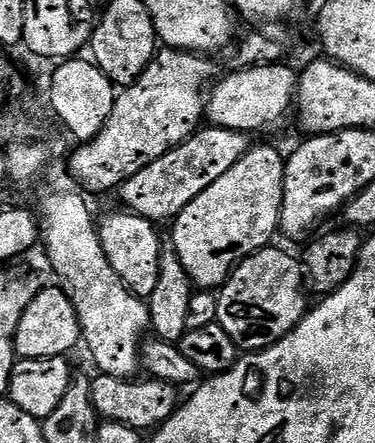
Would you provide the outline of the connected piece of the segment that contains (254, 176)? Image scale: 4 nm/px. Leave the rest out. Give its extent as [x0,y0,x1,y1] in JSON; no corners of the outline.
[170,145,286,291]

